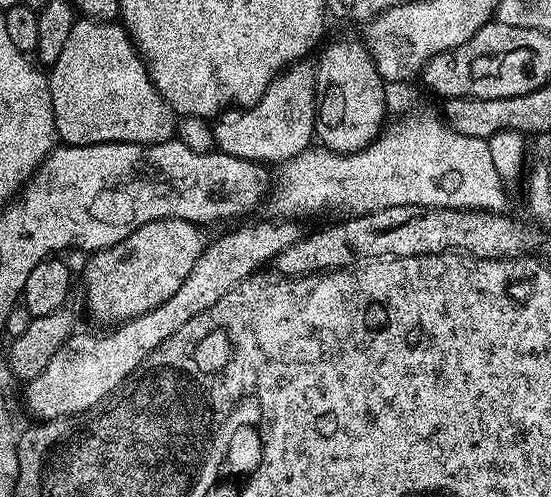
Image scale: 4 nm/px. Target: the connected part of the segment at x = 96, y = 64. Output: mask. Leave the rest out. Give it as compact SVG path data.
M76 19L57 62L50 65L53 118L63 144L160 144L176 135L176 113L155 88L130 33L115 20Z

